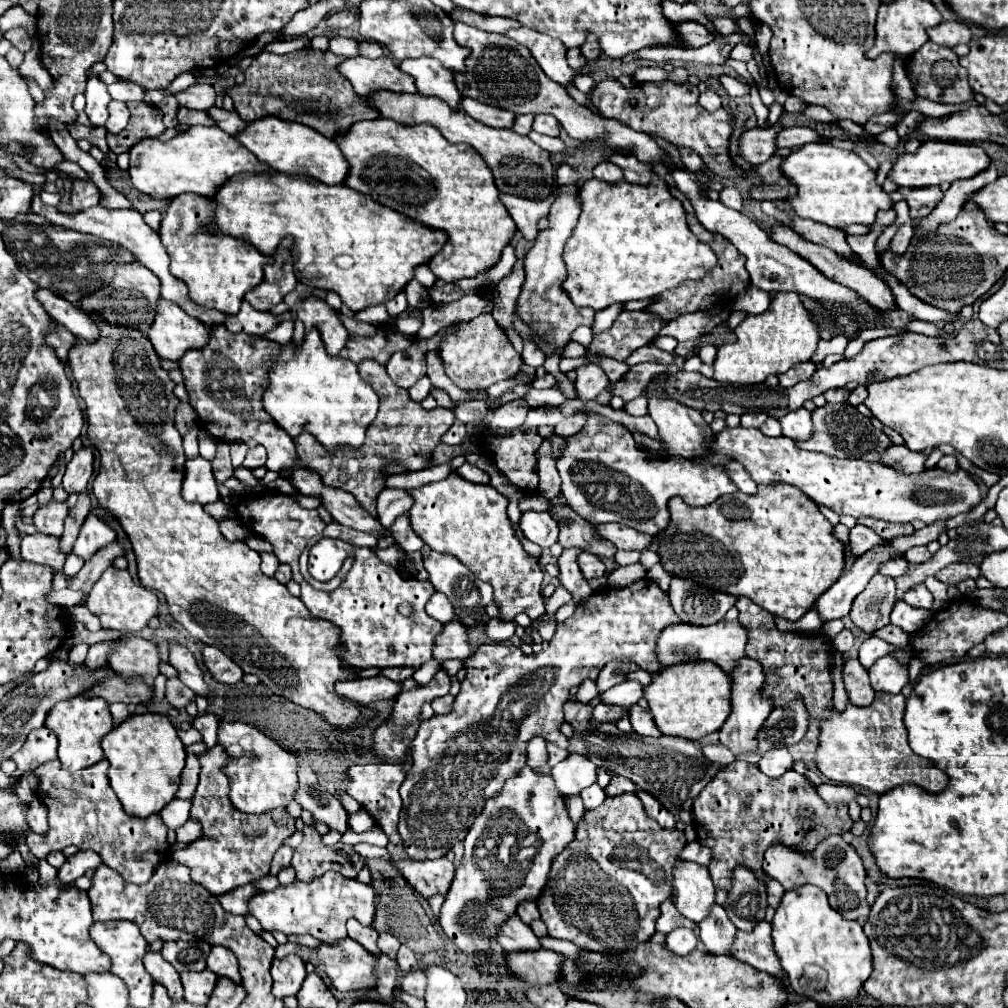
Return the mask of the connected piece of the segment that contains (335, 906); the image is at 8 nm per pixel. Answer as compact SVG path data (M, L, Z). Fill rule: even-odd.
M325 872L311 882L301 882L295 878L295 882L287 886L279 884L275 890L255 894L249 900L249 914L253 914L267 932L279 930L287 936L311 934L325 944L333 944L347 938L345 924L349 918L357 918L361 924L371 926L375 914L375 890L369 884L341 878L337 872Z

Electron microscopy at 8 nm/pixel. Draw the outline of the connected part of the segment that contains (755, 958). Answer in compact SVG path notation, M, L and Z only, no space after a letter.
M759 922L751 932L737 932L733 956L761 972L773 974L785 988L789 988L789 978L785 978L785 970L781 970L781 962L773 950L769 922Z

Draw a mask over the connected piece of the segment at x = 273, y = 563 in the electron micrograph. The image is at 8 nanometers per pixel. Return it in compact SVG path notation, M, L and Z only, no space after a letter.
M261 552L261 570L265 576L273 576L275 570L279 566L279 560L275 554L267 554L267 552Z

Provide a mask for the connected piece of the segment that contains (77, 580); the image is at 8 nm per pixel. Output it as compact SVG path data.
M113 542L111 546L105 546L89 562L85 562L83 568L75 576L67 576L67 588L77 590L77 592L83 592L85 598L87 598L89 596L89 590L93 588L93 584L109 568L111 560L117 558L117 556L121 556L121 554L123 554L123 548L117 542Z

